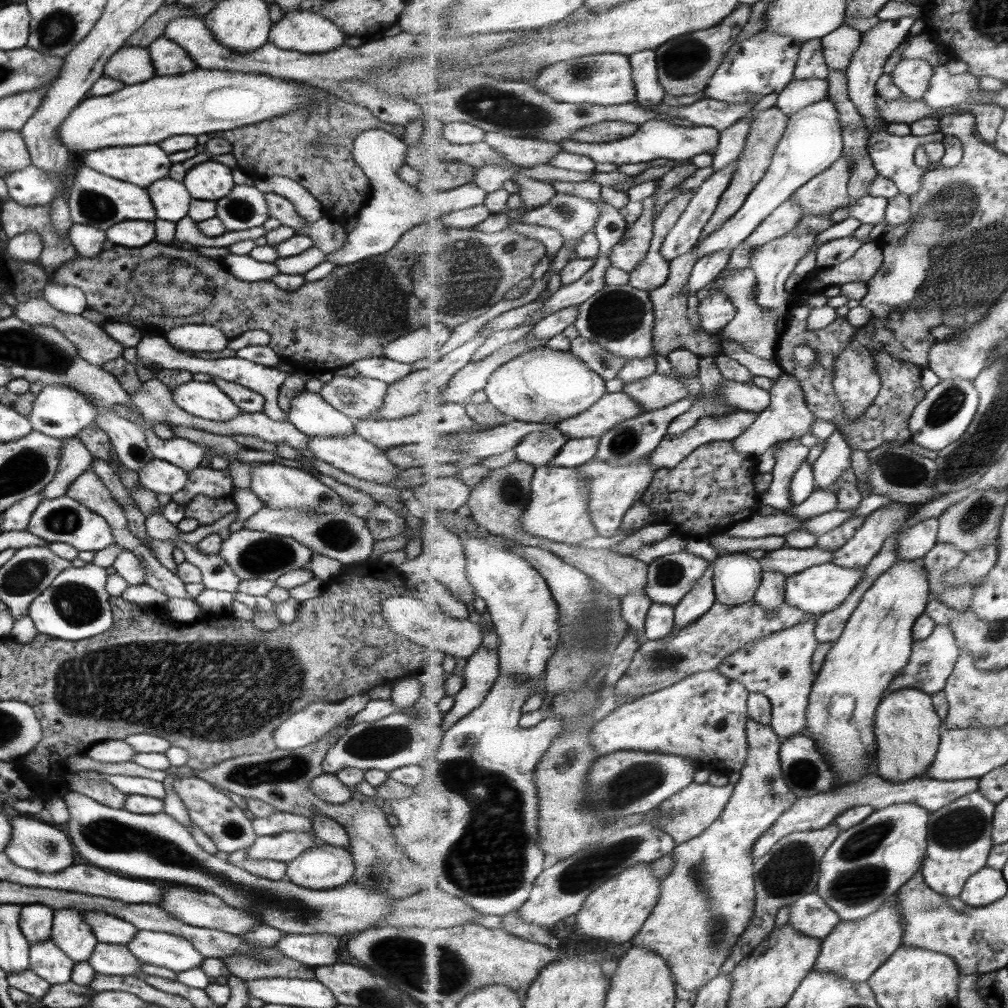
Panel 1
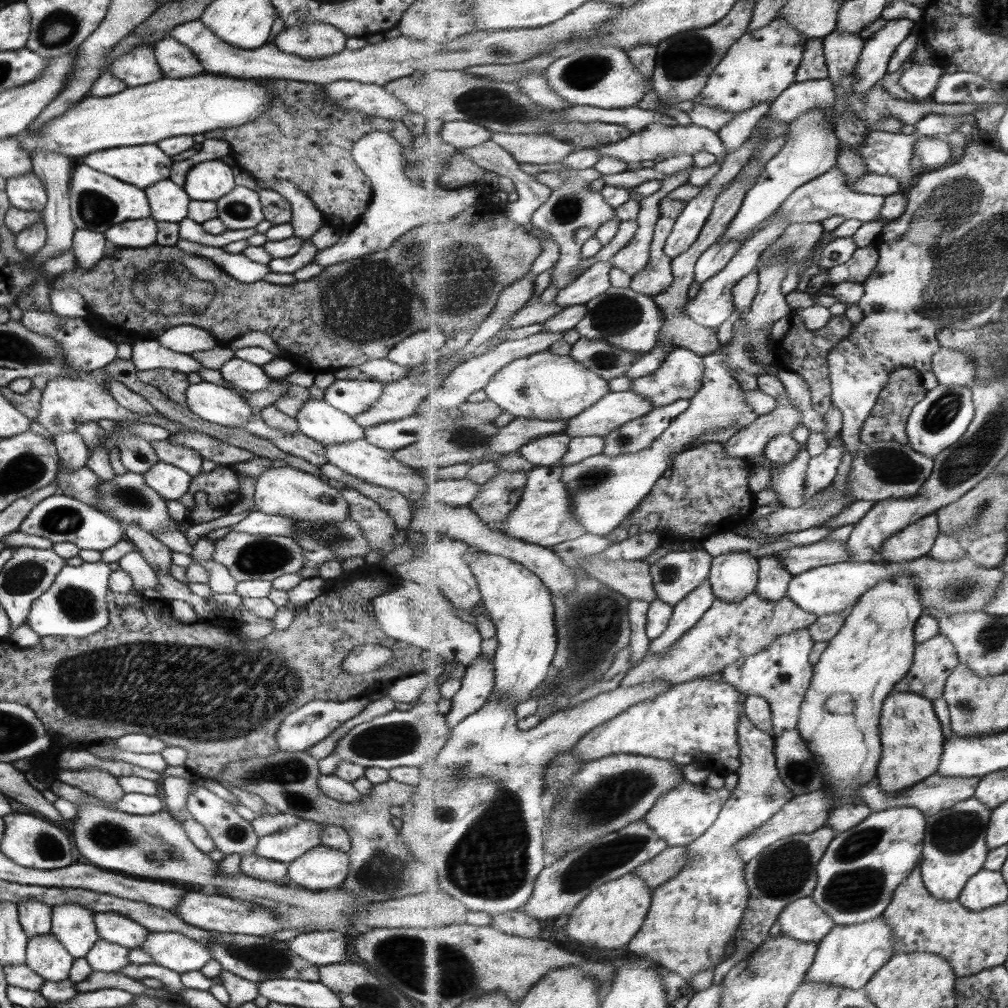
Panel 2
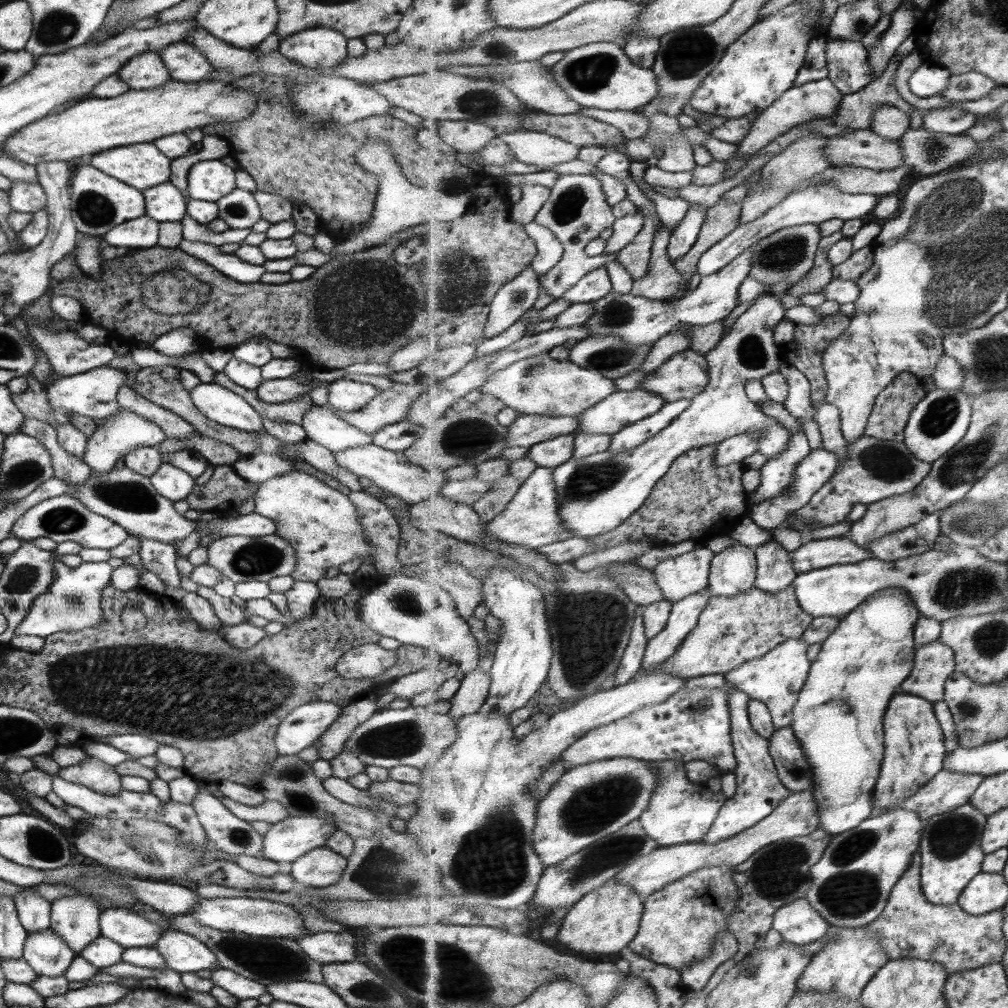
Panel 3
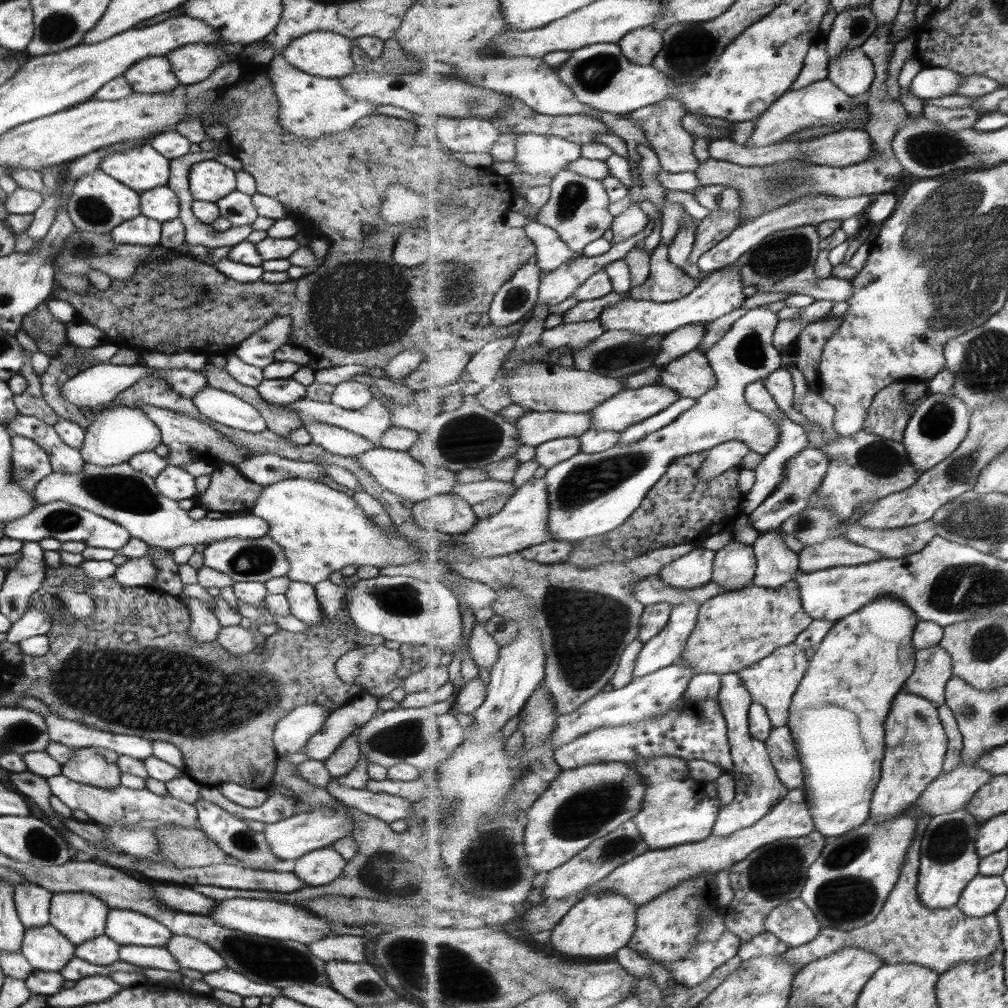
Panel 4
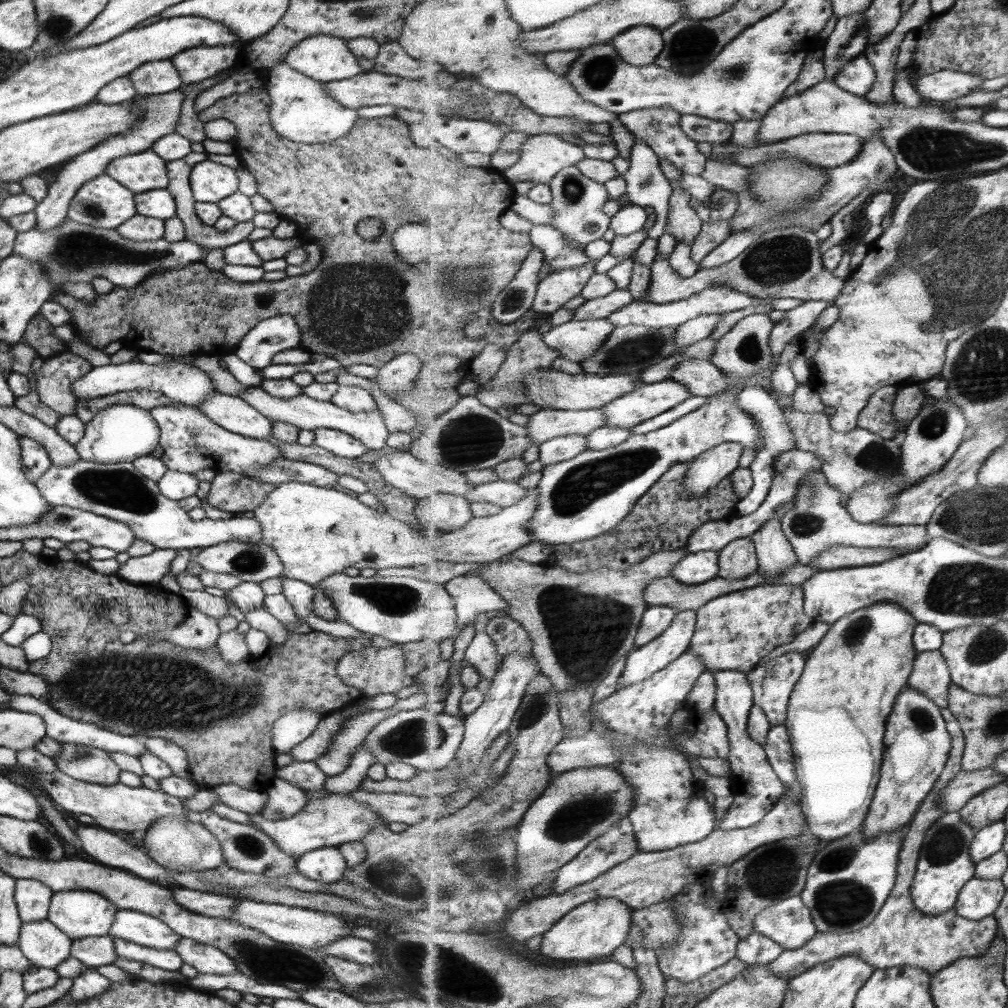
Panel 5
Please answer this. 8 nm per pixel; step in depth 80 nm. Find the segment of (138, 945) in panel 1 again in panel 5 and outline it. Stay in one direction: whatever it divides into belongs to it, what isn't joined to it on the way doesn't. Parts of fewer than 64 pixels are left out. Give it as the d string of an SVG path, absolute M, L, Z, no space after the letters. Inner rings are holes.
M180 937L173 950L180 954L185 964L193 966L199 974L225 976L237 971L234 962L218 948L199 944L191 939Z

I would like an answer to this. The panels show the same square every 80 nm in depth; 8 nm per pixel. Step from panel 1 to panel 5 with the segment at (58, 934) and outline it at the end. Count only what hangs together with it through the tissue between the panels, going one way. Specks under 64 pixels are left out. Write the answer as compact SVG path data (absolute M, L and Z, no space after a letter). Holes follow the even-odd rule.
M85 889L66 890L52 893L46 919L71 940L77 940L107 935L117 911L118 908L100 894Z

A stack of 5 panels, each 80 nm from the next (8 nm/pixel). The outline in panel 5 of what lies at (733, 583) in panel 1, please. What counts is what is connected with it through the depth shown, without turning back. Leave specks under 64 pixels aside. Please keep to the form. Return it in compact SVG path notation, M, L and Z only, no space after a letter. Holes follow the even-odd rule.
M751 537L732 540L720 550L720 576L727 580L747 578L760 568L756 544Z

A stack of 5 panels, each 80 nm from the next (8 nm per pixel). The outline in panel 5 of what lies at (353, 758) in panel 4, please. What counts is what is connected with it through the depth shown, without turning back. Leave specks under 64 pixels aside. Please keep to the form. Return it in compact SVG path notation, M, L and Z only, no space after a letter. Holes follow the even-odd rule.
M393 707L382 711L365 711L349 715L340 722L340 727L332 734L325 752L317 756L313 763L325 776L335 776L347 768L357 746L362 744L367 733L375 724L395 712Z

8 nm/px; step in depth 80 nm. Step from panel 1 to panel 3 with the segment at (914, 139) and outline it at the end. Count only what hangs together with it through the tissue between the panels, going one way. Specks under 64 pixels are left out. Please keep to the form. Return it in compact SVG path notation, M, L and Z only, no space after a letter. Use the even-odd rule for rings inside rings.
M871 128L830 138L827 157L836 167L851 164L851 167L887 172L905 166L905 149L901 146L901 139L889 139Z

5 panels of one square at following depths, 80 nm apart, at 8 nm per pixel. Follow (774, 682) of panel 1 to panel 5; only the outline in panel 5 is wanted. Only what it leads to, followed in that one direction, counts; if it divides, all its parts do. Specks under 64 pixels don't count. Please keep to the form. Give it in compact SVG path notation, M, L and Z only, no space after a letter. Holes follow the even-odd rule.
M791 651L747 672L754 691L754 705L760 706L773 727L785 724L789 696L795 690L803 668L805 656Z

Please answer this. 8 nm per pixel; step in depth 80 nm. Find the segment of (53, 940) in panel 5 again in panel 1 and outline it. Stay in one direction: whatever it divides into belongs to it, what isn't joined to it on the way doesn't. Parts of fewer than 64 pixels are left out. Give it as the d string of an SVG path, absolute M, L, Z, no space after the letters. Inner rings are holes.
M49 938L28 946L28 969L33 971L39 978L45 979L49 985L63 984L70 980L70 974L74 962Z

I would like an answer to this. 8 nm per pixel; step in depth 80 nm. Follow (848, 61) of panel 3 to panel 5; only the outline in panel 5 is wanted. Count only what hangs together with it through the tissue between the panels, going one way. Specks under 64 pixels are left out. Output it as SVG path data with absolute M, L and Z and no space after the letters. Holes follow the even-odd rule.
M864 52L846 64L835 77L835 82L841 85L841 88L862 97L873 88L876 80L876 70Z

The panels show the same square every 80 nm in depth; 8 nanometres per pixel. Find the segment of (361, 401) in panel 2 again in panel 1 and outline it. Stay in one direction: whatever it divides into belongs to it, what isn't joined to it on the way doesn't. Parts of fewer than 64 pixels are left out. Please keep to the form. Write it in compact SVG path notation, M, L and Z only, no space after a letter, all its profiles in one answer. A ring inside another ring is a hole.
M334 375L323 384L319 396L335 410L348 417L365 419L373 416L381 406L386 384L380 380L357 375L345 377Z

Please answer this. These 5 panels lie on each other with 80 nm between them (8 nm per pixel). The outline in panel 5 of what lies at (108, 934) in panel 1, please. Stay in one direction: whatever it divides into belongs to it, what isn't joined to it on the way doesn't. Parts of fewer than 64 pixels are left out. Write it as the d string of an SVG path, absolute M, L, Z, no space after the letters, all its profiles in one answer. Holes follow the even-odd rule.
M125 909L114 914L108 934L111 938L122 938L155 950L171 950L180 939L179 935L157 917Z

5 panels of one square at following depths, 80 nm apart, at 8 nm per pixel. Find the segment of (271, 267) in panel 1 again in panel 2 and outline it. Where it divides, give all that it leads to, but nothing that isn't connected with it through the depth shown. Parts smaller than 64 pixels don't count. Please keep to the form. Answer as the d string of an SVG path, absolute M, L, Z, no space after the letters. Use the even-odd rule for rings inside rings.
M178 239L176 247L183 252L196 254L210 260L231 279L242 283L252 284L267 278L269 269L266 264L257 264L245 258L243 254L227 253L222 248L203 246L188 240Z

